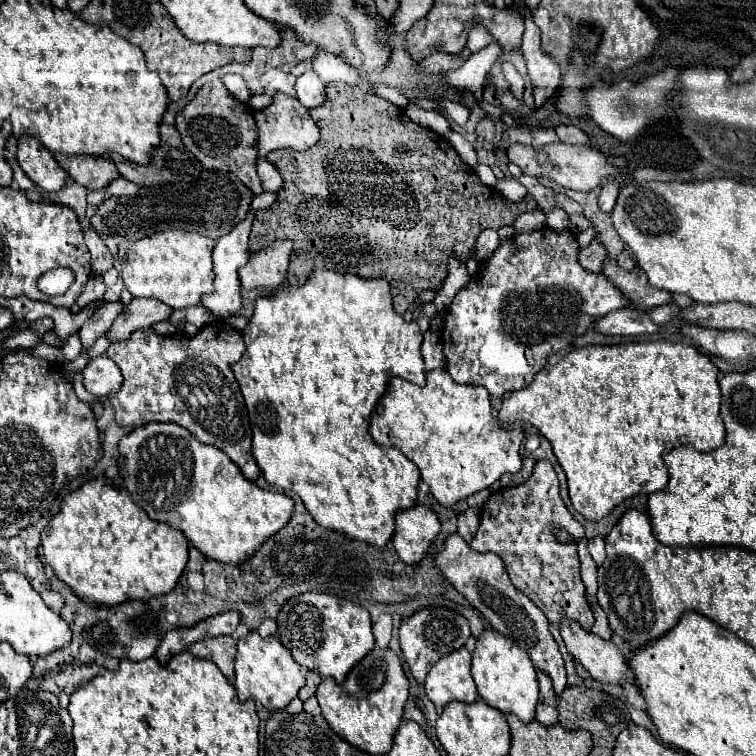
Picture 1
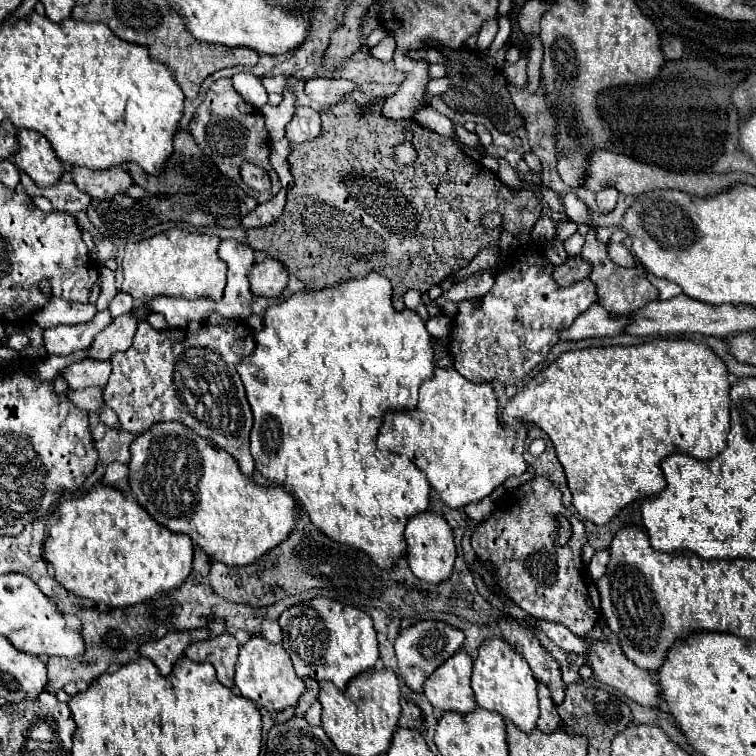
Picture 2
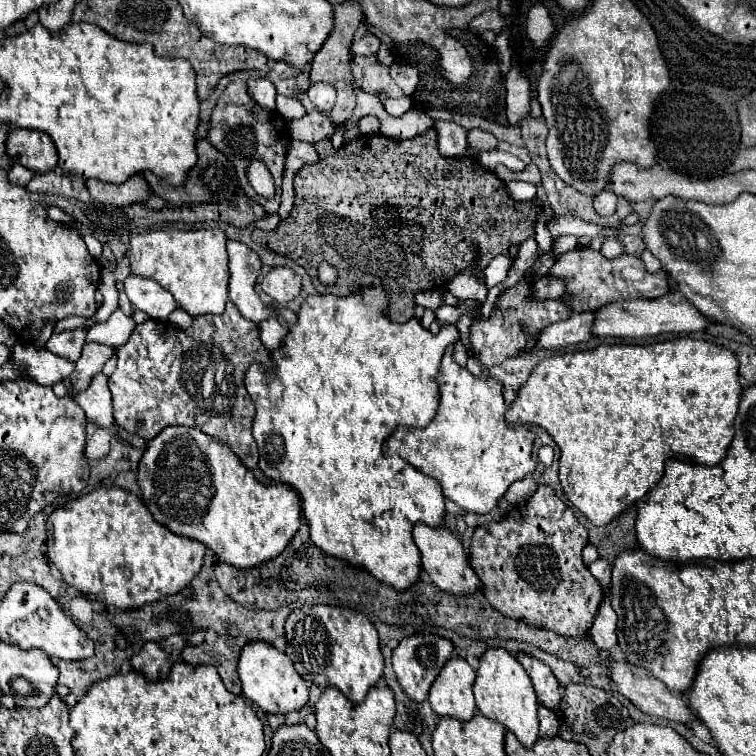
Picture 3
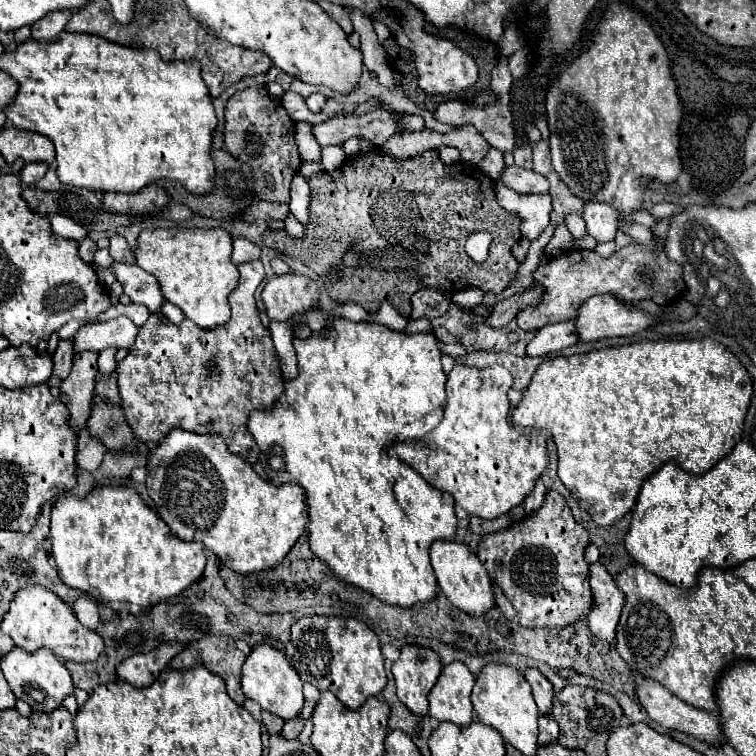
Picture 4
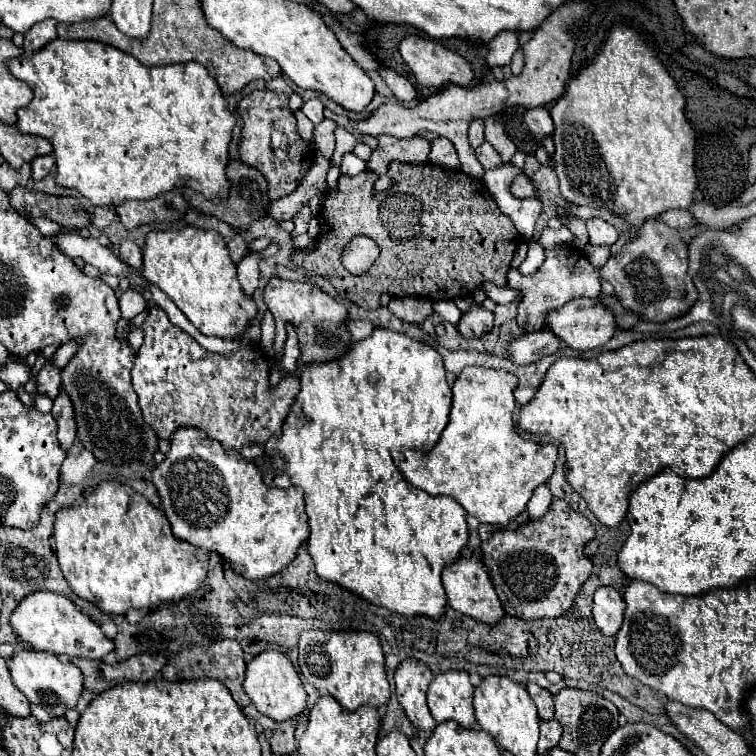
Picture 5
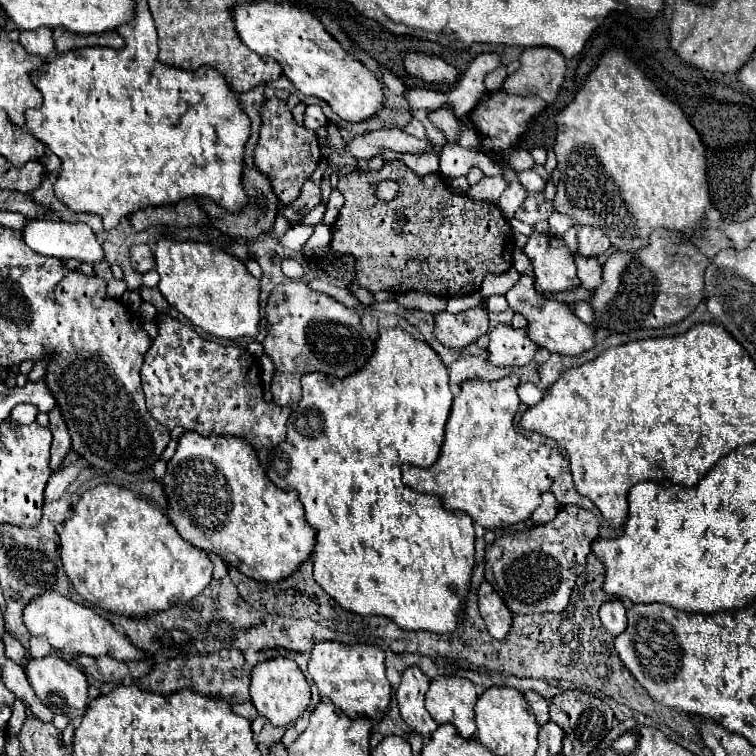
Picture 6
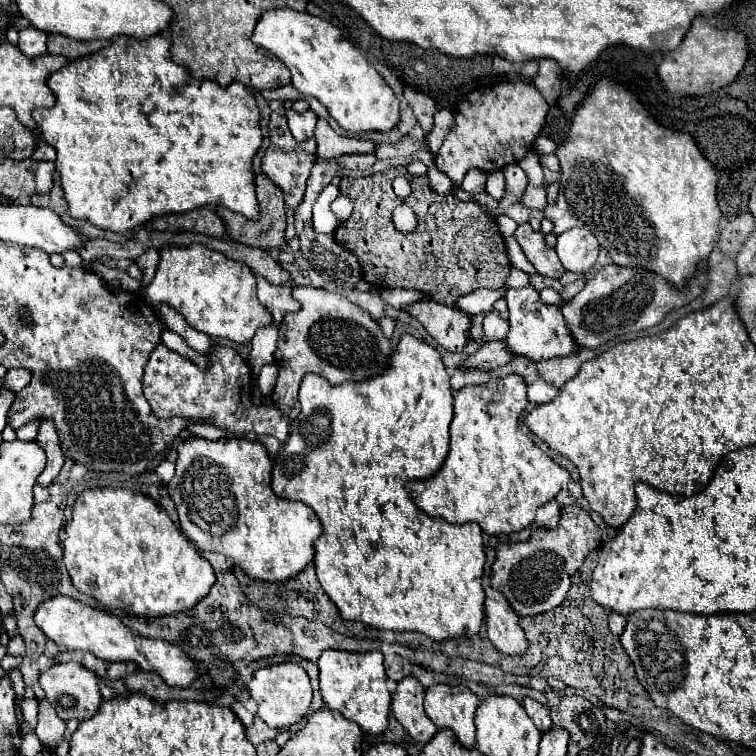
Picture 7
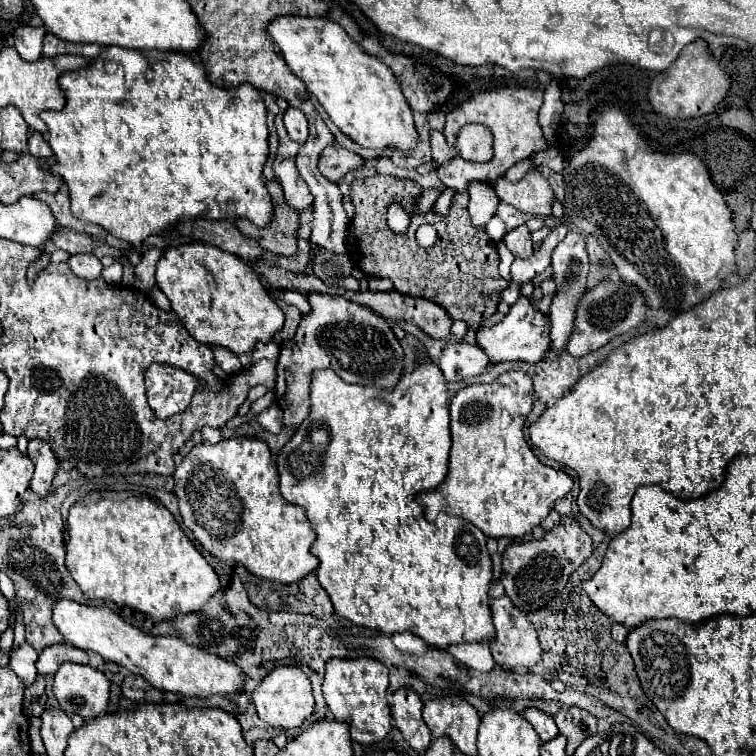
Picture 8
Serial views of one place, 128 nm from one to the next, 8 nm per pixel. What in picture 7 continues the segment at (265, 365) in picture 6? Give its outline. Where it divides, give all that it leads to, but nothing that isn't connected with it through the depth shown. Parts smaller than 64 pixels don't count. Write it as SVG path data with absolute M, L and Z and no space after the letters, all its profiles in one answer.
M266 364L266 366L262 366L262 370L260 370L260 374L258 374L258 386L260 386L262 396L270 396L270 394L272 394L272 388L274 388L274 384L276 384L276 376L278 376L276 364Z

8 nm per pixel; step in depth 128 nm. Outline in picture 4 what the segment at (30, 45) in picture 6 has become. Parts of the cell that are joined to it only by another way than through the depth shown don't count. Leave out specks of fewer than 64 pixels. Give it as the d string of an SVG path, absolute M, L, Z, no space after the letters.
M56 10L56 12L48 12L48 16L40 18L36 24L32 24L32 36L36 40L50 40L54 36L58 36L64 26L68 24L72 12L70 10Z

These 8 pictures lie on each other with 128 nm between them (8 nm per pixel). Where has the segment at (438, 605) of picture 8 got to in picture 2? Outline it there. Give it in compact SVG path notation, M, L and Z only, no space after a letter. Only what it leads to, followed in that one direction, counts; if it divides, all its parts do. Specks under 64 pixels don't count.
M376 272L368 274L366 278L360 278L360 280L338 284L336 288L296 292L290 298L286 298L284 302L266 308L264 320L262 320L262 330L254 334L256 348L254 348L252 356L248 356L248 360L242 360L238 364L238 374L244 382L246 398L250 402L252 414L254 414L254 428L250 432L250 452L254 456L256 470L266 480L272 480L272 482L292 490L292 494L300 500L302 508L308 512L312 524L320 532L324 532L328 538L332 538L336 542L350 544L358 550L364 550L380 568L392 568L394 560L406 552L404 526L406 526L410 516L414 516L418 512L424 512L428 508L428 492L430 492L430 484L428 484L426 476L422 474L422 470L416 468L416 464L412 464L410 458L390 454L390 452L384 454L376 448L376 434L378 434L378 428L380 428L380 422L382 422L382 414L386 410L414 408L416 402L418 402L420 384L424 380L430 380L432 374L434 374L432 338L426 332L422 318L412 310L402 310L402 312L394 310L394 306L390 302L390 296L392 296L390 280L386 276L376 274Z

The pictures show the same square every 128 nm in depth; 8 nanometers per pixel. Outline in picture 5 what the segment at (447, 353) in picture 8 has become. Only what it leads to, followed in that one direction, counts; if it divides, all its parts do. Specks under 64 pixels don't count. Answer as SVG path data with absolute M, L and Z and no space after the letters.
M548 328L538 330L538 332L528 332L520 338L512 338L508 342L508 352L510 360L514 364L532 364L540 360L542 356L550 356L552 352L558 352L560 348L560 338L554 336Z

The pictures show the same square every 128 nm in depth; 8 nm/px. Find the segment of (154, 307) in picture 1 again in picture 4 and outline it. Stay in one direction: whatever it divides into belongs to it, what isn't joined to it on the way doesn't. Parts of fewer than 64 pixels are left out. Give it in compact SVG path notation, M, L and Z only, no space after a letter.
M78 352L74 366L60 386L60 400L70 410L70 424L84 428L92 412L92 396L98 374L98 352Z

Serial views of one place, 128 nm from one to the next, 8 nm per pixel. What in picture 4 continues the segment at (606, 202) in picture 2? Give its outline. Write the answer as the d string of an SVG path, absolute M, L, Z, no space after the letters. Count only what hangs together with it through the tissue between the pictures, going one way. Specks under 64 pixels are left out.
M588 202L584 208L584 222L588 234L594 236L598 242L614 240L618 230L618 210L612 208L612 204Z

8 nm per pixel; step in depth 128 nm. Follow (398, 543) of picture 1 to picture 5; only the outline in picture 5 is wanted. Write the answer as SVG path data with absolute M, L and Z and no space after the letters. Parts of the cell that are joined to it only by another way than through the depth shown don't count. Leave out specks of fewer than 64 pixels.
M456 558L456 562L452 564L446 564L444 570L442 570L442 582L444 582L444 590L446 590L446 596L448 596L448 604L470 616L470 618L476 618L480 622L488 622L488 624L496 624L502 616L504 616L504 610L500 606L500 600L496 596L496 590L486 574L486 568L480 560L476 558Z

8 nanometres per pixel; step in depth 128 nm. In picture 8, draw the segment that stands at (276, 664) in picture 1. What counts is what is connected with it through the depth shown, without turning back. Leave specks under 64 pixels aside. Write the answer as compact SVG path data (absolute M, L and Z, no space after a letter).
M276 666L270 670L262 682L256 686L252 692L252 704L256 706L256 712L262 722L266 722L272 728L300 728L304 720L312 714L314 710L314 696L312 696L312 686L308 676L294 666Z

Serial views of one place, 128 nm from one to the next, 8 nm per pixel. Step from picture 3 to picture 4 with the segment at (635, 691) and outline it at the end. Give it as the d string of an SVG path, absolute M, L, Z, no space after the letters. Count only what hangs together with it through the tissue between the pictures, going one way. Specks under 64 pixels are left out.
M642 678L640 682L636 682L636 700L640 702L640 706L648 712L648 716L652 720L656 720L658 724L662 724L664 728L672 728L672 730L680 730L686 732L702 742L708 744L716 744L718 740L722 740L722 732L720 732L720 724L718 724L718 716L700 708L694 708L690 704L686 704L684 700L676 698L672 692L668 692L660 682L650 680L650 678Z

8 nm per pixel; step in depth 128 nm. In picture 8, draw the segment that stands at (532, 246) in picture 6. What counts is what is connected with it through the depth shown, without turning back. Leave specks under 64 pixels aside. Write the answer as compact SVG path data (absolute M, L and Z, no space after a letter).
M518 226L504 236L504 244L516 258L530 258L534 254L530 232L526 226Z

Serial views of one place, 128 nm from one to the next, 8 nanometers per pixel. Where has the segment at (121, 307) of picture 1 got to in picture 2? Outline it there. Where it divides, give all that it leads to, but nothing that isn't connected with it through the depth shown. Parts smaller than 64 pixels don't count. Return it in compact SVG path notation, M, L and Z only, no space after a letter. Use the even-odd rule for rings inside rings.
M108 310L98 312L90 322L76 326L52 326L44 330L44 348L48 354L72 354L92 344L94 336L112 322ZM14 332L8 339L6 345L12 349L21 351L29 345L29 339L23 332Z

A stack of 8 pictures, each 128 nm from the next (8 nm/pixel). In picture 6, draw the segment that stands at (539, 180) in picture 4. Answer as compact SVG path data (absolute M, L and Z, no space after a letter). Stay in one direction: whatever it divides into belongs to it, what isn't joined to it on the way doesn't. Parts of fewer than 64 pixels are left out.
M483 177L478 184L470 186L468 196L474 200L488 200L488 202L498 202L502 192L508 188L508 182L504 178Z

